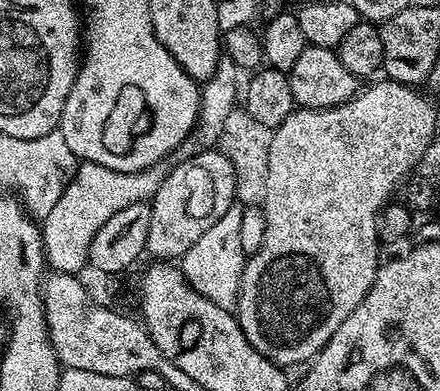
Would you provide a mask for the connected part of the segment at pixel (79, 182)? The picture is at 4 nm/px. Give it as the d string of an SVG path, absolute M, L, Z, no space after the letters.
M167 159L149 165L144 171L114 171L112 167L100 167L100 163L83 161L75 175L67 183L48 216L40 221L42 246L46 252L47 266L55 273L81 274L88 265L88 247L96 239L96 231L132 203L149 202L160 191L160 183L174 170L175 162Z

